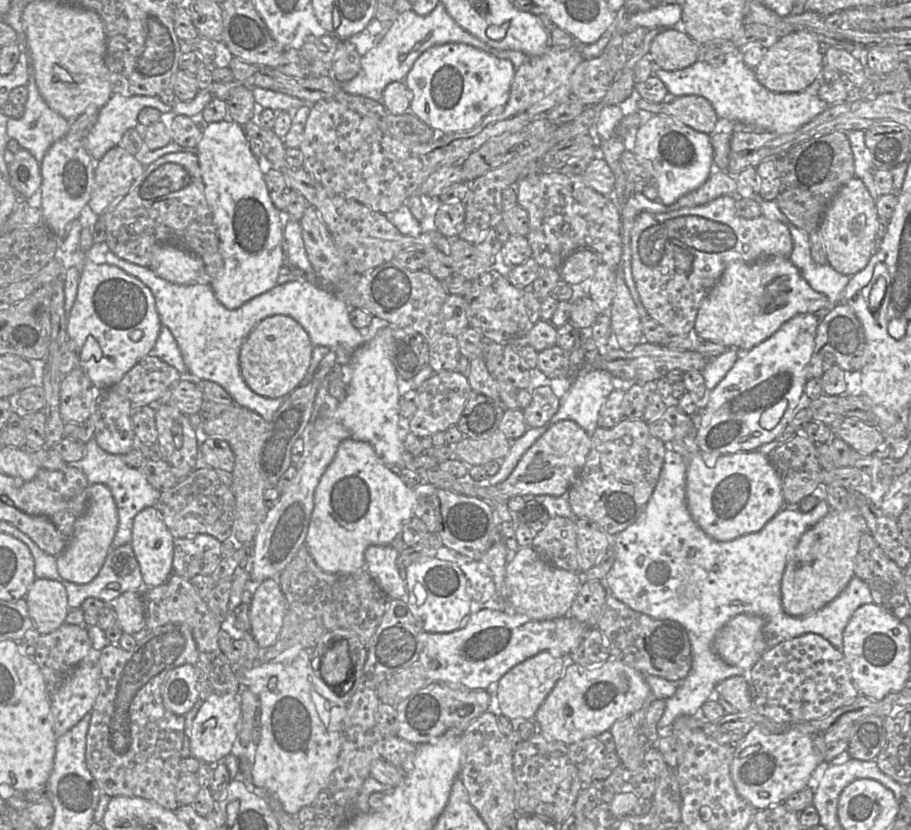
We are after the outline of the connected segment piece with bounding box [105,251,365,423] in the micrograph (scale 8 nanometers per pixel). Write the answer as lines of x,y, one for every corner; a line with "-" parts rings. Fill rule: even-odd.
108,251
105,256
107,264
122,269
127,274
139,279
150,289
155,300
155,307
160,323
162,326
167,327
175,338
188,371
200,380
208,380
220,385
232,397
234,404
257,413
268,423
288,396
270,399
254,393
242,377
239,362
241,346
259,322
270,316
286,315
298,322
307,332
314,348
310,366
299,386
305,386
312,380
321,360
334,347
342,345
353,354
365,344
364,337
361,335
359,329
355,328
351,323
349,316
350,309
347,304
334,293
319,288
305,279
294,279
277,284
265,293
247,301
241,307
230,310
217,300
208,282
174,284
158,277
150,267
124,261
115,256
111,251

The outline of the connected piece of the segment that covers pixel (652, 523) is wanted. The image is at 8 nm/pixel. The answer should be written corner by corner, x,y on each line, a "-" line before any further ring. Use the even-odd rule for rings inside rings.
667,445
667,451
664,458
664,464
658,479
658,482
649,498
645,508
643,509
641,515
637,518
637,520
628,526
625,530
613,536
614,544
616,548
616,558
612,568
607,574
606,578
603,580
606,589
609,589
610,592
615,596
618,600
629,606
631,609
644,613
655,619
670,619
677,621
680,623
687,631
689,641
691,644
691,653
692,653
692,667
687,675
687,677
682,680
680,687
677,689
676,693
669,699
666,700
665,710
663,715
661,716
658,723
658,738
666,733
670,732
670,725
680,716
699,716
701,713
702,705
713,696
713,692
719,682
722,680
731,677
733,675
744,674
744,671
739,667
730,665
726,663
720,656
716,653
713,647
713,642
715,636
719,629
725,625
729,620
738,615
756,615
761,617
764,620
763,626
763,634
764,640
767,648
773,647
776,644
792,639
794,637
803,635
805,633
816,633
826,640
828,640
836,649
842,651
843,648
843,631
845,626
847,625
850,617
854,613
854,611
860,607
861,605
868,604
873,602
871,591
866,581
861,580
860,578
853,576
845,588
828,604
826,604
821,609
804,616
791,616
785,613
782,600
781,600
781,580
786,564
791,556
792,551
798,544
802,535
816,525
827,513
830,511
829,505
825,498
822,498
820,502
816,505
814,509
809,512
801,512
798,506
784,506
760,531
746,534
735,538
730,541
717,541
709,537
705,534
700,527
693,520
686,503
686,469
687,464
685,458
671,449
669,445

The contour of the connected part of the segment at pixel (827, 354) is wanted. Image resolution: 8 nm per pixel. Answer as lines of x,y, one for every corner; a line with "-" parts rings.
847,304
835,305
819,322
815,347
806,365
806,378
821,378
833,365
838,365
846,373
860,371
866,364
866,340
860,320

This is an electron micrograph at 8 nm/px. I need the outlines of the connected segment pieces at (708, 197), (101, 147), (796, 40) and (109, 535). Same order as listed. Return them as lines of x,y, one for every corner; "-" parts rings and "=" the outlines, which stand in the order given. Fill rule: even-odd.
714,169
702,186
667,207
669,211
673,211
684,207
702,206
723,195
737,196
736,178
727,171
=
113,93
109,101
100,109
97,122
83,140
84,146
92,157
93,163
100,160
111,148
119,145
122,136
128,130
135,129
138,125
138,114
145,107
157,109
165,117
172,116
172,107
164,104
158,96
135,95
125,97
=
805,30
790,33
764,50
762,60
755,69
755,76
761,85
773,92
803,91
822,74
824,50
819,35
=
90,484
88,510
75,521
68,546
56,557
57,570
61,578
75,584
91,582
98,575
111,549
117,525
117,507
111,491
103,484

